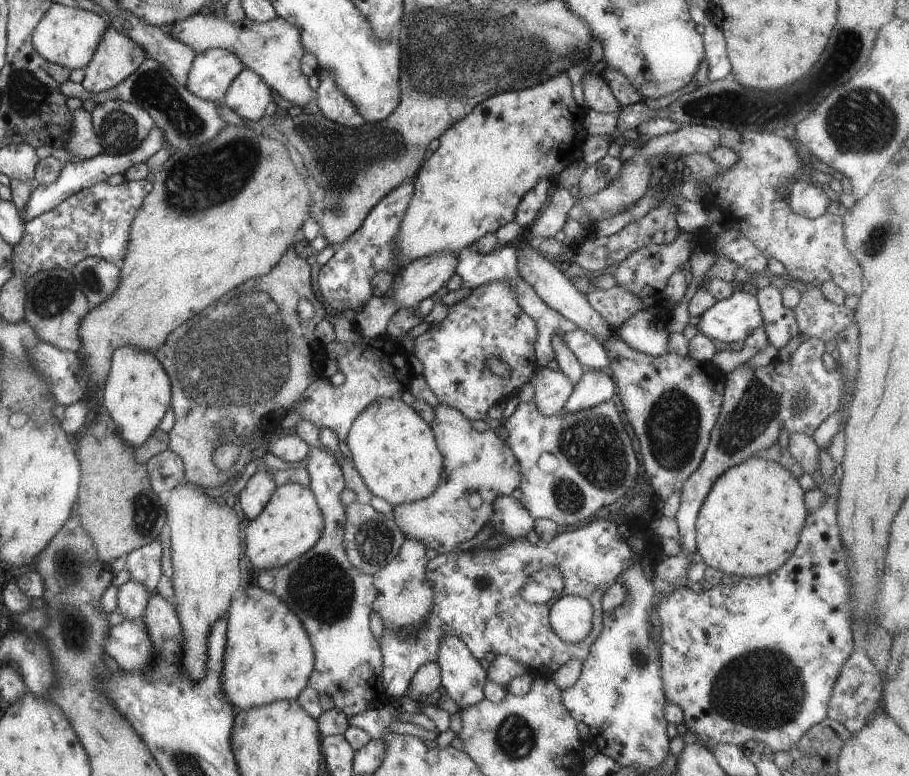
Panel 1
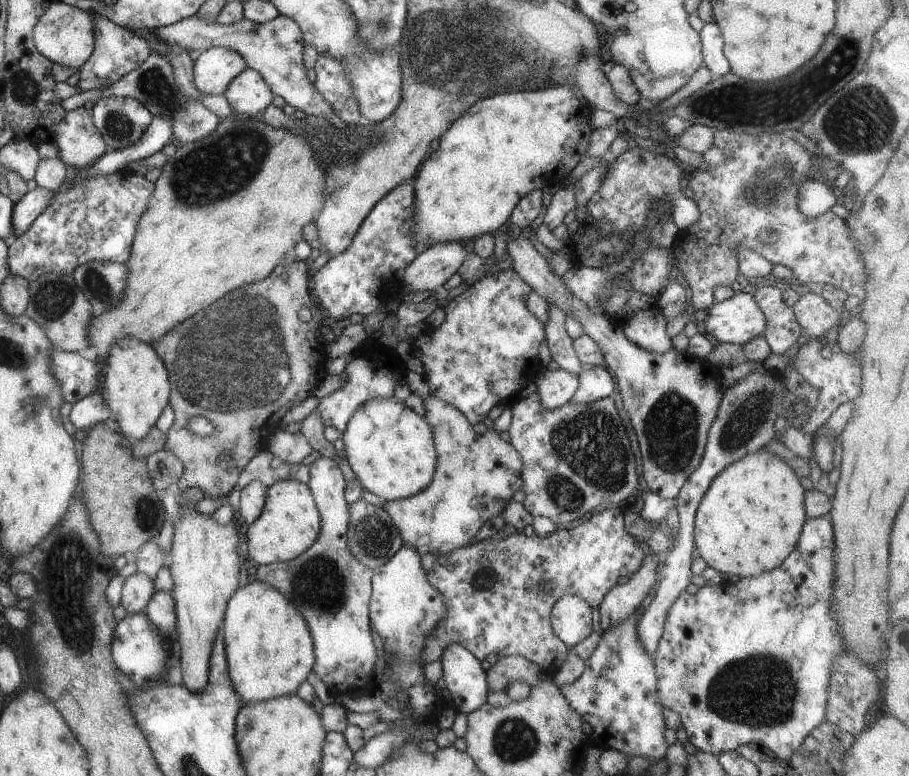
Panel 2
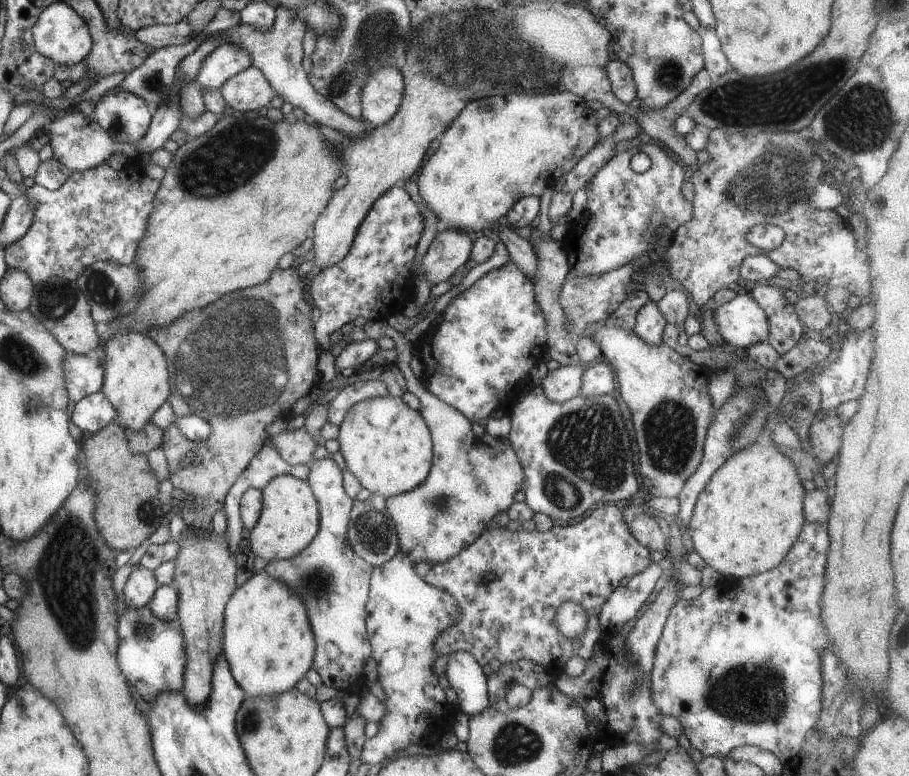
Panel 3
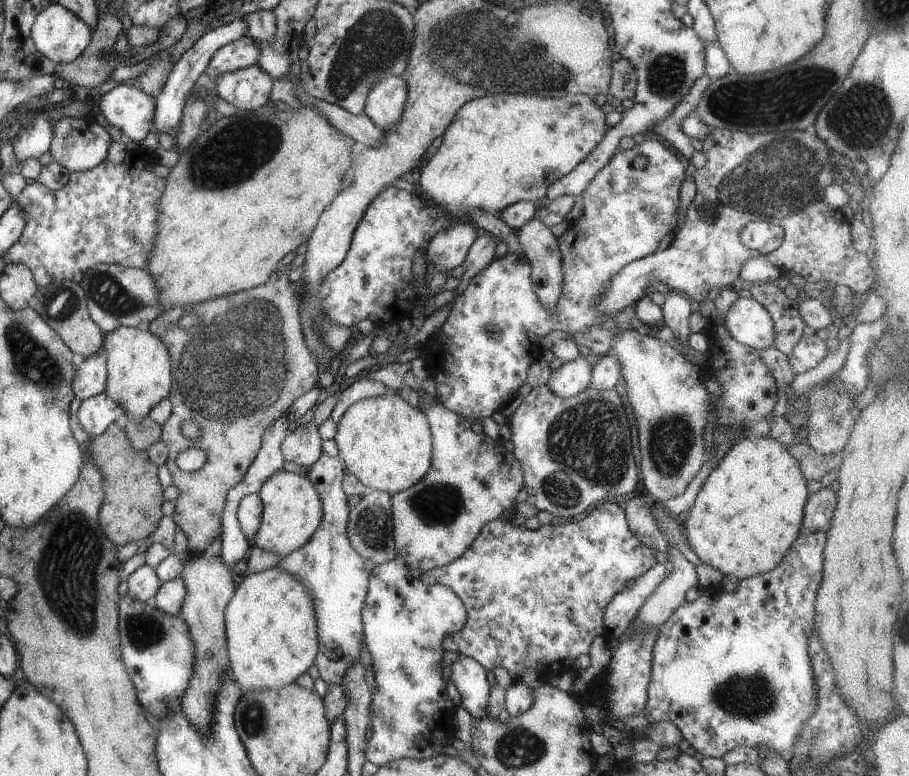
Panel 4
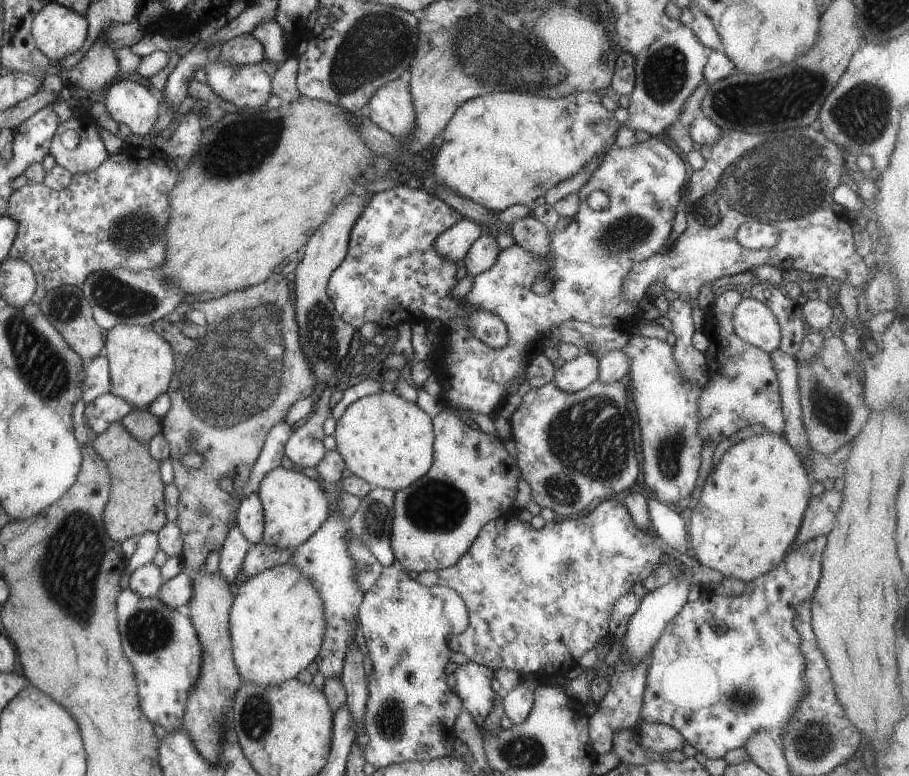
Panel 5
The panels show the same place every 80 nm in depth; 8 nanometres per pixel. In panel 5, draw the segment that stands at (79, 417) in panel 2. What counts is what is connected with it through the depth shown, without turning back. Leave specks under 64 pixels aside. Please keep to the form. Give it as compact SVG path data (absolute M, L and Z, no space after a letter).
M111 393L99 395L84 406L83 420L91 435L103 432L112 422L121 420L132 404Z

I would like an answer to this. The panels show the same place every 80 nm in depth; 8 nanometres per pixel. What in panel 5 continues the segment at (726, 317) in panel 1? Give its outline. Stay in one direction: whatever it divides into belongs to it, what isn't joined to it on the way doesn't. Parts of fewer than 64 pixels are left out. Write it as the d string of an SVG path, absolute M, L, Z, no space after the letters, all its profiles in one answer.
M753 297L743 298L733 309L731 322L737 336L766 353L780 343L780 326L768 306Z

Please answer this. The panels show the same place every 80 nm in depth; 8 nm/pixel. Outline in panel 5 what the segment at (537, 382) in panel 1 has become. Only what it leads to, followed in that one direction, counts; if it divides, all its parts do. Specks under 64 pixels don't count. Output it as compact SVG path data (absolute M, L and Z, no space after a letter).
M591 352L576 356L554 372L552 381L557 388L574 393L598 378L598 356Z

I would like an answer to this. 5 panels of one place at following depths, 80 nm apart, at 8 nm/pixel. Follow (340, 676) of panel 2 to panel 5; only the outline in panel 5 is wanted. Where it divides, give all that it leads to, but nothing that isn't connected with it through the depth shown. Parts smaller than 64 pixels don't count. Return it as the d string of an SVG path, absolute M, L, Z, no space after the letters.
M336 450L326 451L323 458L316 464L315 470L319 475L320 487L328 494L329 516L305 542L295 547L294 553L287 562L301 571L301 574L304 574L322 600L326 627L320 651L314 661L318 671L325 679L327 677L339 677L341 674L347 645L353 641L355 621L358 620L358 606L363 594L363 591L355 584L353 572L351 572L353 561L347 552L344 541L346 534L345 519L336 510L338 505L336 500L341 490L339 486L333 488L333 485L341 480L343 468L347 468L347 466Z

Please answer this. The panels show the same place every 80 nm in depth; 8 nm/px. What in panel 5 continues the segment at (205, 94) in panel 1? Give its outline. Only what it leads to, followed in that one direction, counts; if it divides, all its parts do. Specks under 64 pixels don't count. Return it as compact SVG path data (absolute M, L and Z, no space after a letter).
M243 33L226 40L215 61L223 61L238 67L260 63L263 58L262 44L251 33Z

